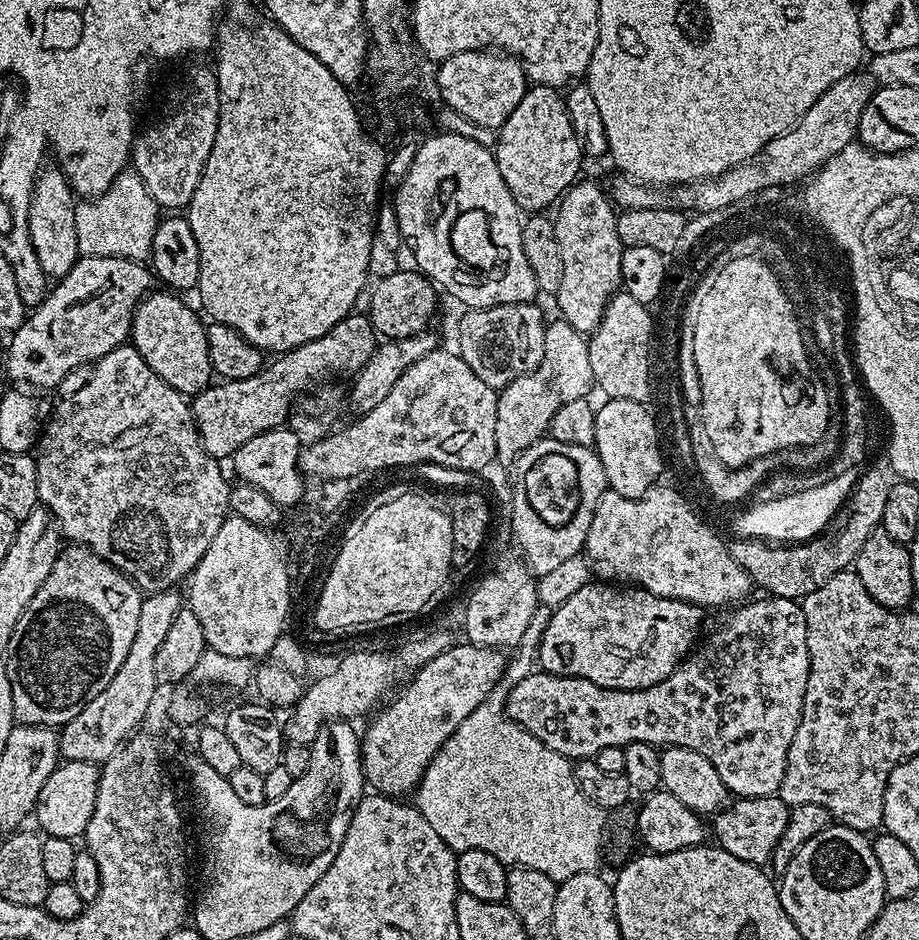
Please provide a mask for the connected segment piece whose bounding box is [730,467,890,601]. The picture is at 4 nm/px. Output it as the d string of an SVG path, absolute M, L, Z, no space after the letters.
M865 467L860 473L860 479L856 483L851 496L845 501L839 510L834 514L827 528L819 536L806 540L804 543L789 543L787 546L777 546L775 543L765 542L760 539L733 539L730 544L730 551L733 558L746 570L746 574L752 579L753 585L757 589L765 588L763 591L770 596L781 596L799 601L801 598L809 596L822 582L834 578L834 574L851 569L856 563L858 550L862 550L866 538L874 534L880 528L882 522L882 509L886 507L886 494L890 476L883 467L868 468Z

